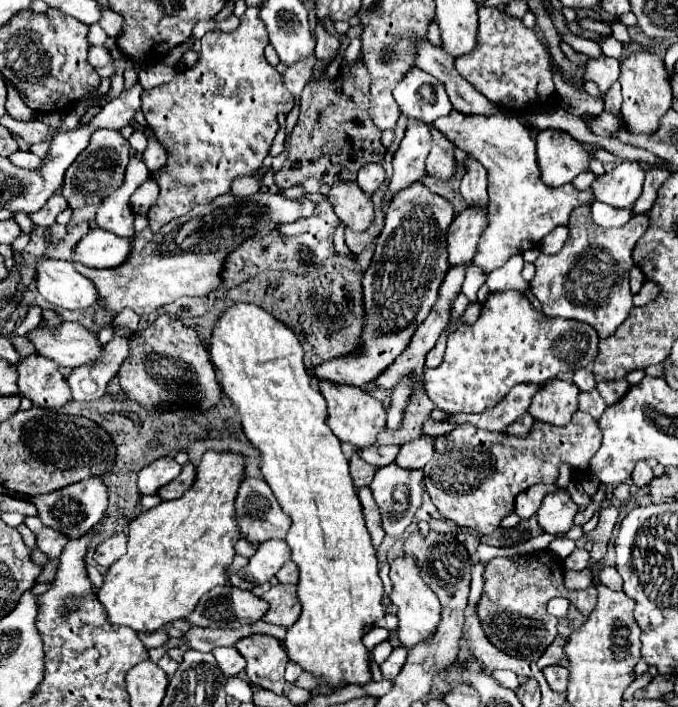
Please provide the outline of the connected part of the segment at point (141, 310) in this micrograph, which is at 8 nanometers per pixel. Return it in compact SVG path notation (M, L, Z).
M226 193L222 197L216 197L208 205L194 207L188 215L178 217L170 223L166 223L158 233L152 233L150 229L140 231L132 241L132 253L128 261L114 269L90 269L84 265L76 265L78 271L94 281L100 299L104 299L104 307L112 313L120 313L124 307L132 307L138 315L148 315L156 311L162 305L174 303L176 299L188 295L188 297L202 297L210 291L218 289L220 285L220 273L224 269L224 263L228 259L228 253L232 253L242 241L250 237L264 237L266 233L272 233L278 229L278 225L292 223L300 217L310 217L314 211L314 203L310 199L286 199L280 193L252 193L248 197L236 197L232 193Z

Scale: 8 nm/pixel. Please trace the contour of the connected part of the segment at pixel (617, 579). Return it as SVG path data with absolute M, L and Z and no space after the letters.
M606 567L599 572L599 580L610 587L610 589L622 589L622 577L618 575L618 571L614 567Z

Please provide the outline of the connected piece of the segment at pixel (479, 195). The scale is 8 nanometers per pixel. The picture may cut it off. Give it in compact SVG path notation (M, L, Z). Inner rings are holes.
M468 157L466 161L466 175L462 177L460 193L468 207L486 207L488 195L486 195L486 169L478 165L474 157Z

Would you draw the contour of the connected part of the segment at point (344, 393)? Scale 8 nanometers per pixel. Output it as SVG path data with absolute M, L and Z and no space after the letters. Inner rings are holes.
M320 381L320 393L328 403L328 427L334 431L334 435L338 435L340 441L348 441L358 449L376 443L378 433L386 425L386 411L378 399L374 399L360 387L338 385L332 381Z

